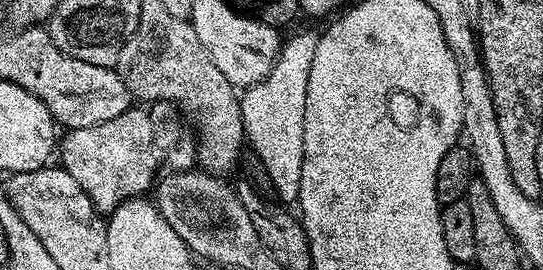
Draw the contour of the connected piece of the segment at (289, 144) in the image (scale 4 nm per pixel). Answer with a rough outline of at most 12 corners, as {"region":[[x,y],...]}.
{"region":[[319,34],[278,50],[240,97],[279,202],[298,200],[304,99]]}

